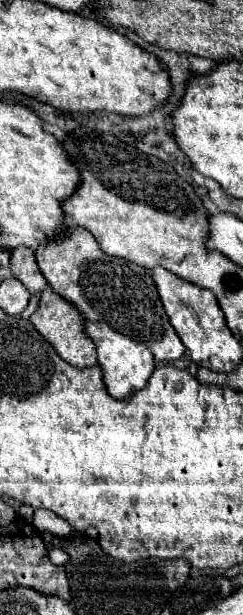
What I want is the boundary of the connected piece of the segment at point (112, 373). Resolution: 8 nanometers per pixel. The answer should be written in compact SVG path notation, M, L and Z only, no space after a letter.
M87 321L87 333L95 341L99 365L103 369L103 381L107 385L109 395L121 399L121 397L129 397L129 395L141 391L143 387L147 387L149 377L155 369L155 359L153 359L149 347L145 343L139 343L139 341L123 335L105 323L89 323Z

